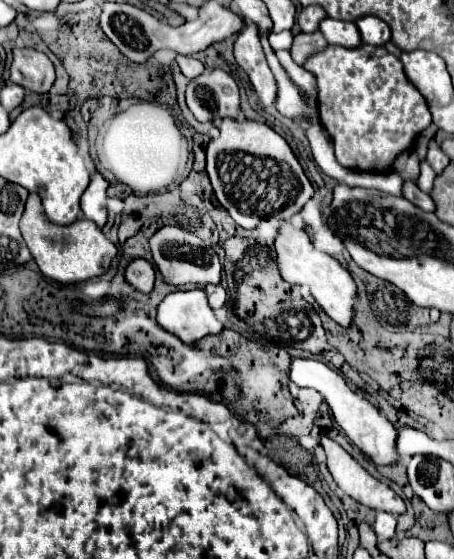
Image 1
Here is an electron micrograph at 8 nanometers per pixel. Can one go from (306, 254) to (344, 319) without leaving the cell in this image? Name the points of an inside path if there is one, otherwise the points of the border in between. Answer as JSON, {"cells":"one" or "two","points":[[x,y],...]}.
{"cells":"one","points":[[327,285]]}

